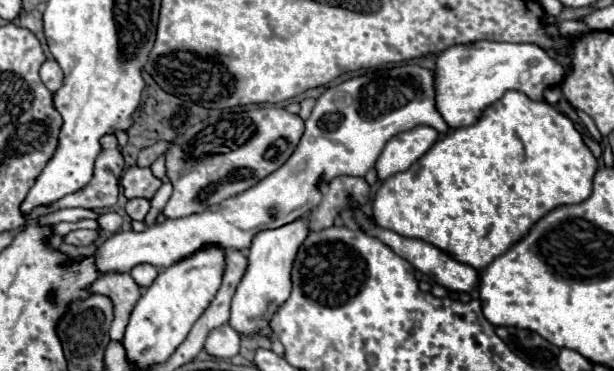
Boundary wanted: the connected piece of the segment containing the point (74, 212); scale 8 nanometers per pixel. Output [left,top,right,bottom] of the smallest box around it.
[38,209,98,225]

